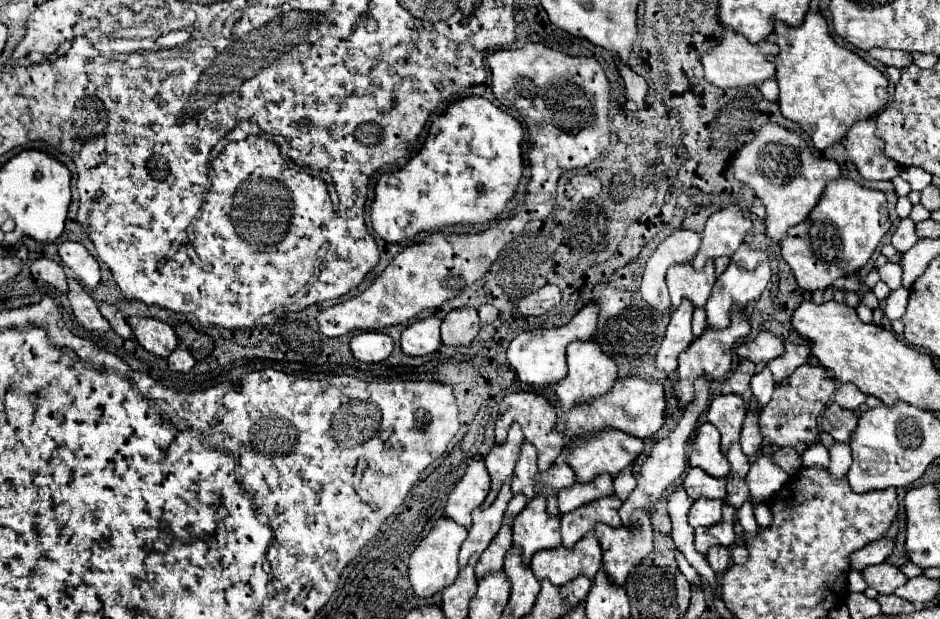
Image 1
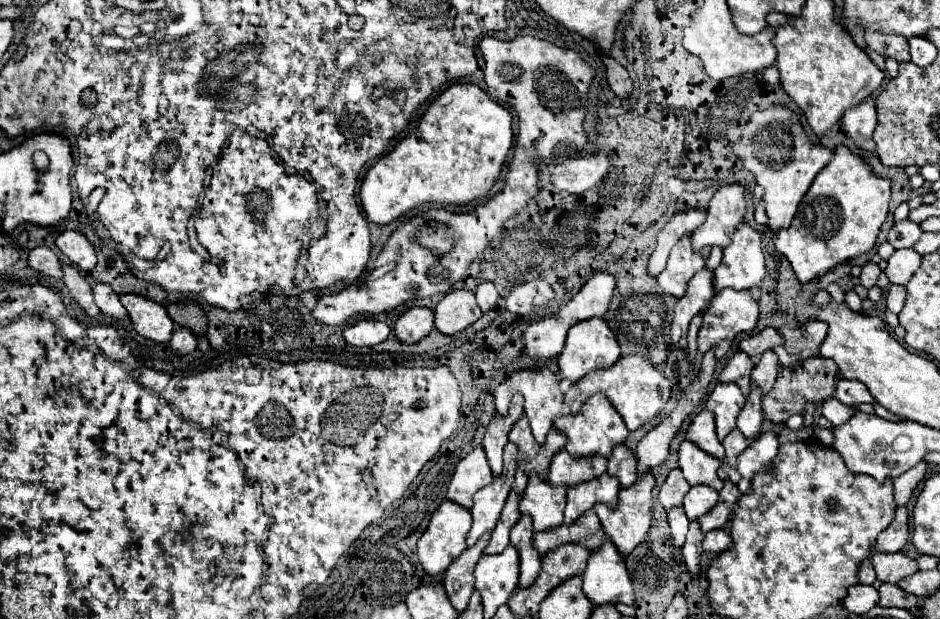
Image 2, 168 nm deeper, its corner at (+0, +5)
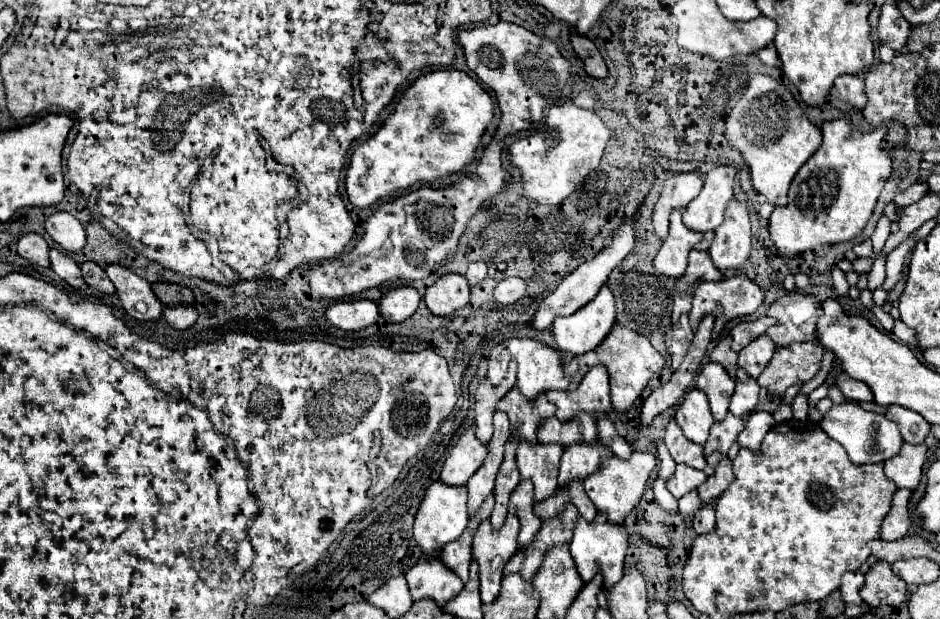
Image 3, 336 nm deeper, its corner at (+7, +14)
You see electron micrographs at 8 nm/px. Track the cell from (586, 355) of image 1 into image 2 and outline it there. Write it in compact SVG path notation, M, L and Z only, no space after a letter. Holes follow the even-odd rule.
M593 317L593 321L579 321L579 325L573 325L573 329L569 329L565 349L561 351L561 357L559 357L561 377L575 383L593 369L607 369L619 357L621 357L619 343L603 317Z

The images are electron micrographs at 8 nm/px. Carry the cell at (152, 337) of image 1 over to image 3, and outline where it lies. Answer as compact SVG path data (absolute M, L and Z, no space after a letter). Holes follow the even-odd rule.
M110 264L106 274L114 282L116 294L120 296L120 302L130 316L142 322L156 322L162 316L162 304L156 300L150 282L134 276L134 272L118 264Z

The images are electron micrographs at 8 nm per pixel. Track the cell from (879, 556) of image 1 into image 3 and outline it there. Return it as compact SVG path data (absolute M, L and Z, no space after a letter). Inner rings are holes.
M896 490L892 498L892 508L888 516L882 520L880 538L882 540L898 540L908 534L910 528L910 514L908 514L908 500L912 490Z

